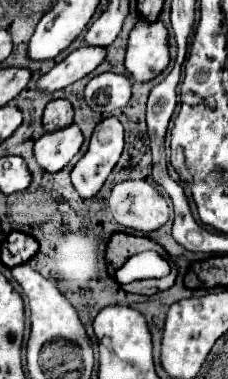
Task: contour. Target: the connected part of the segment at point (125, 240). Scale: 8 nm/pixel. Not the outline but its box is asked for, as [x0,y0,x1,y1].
[106,234,164,270]

